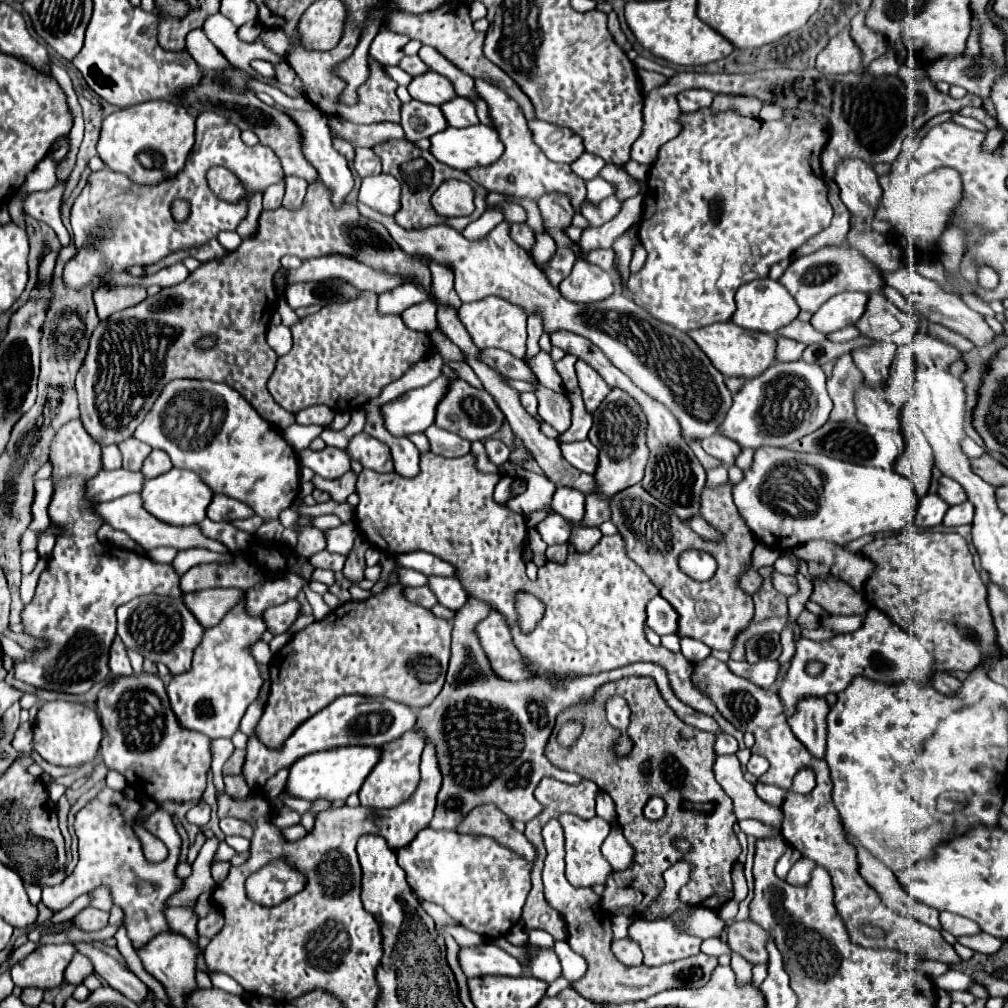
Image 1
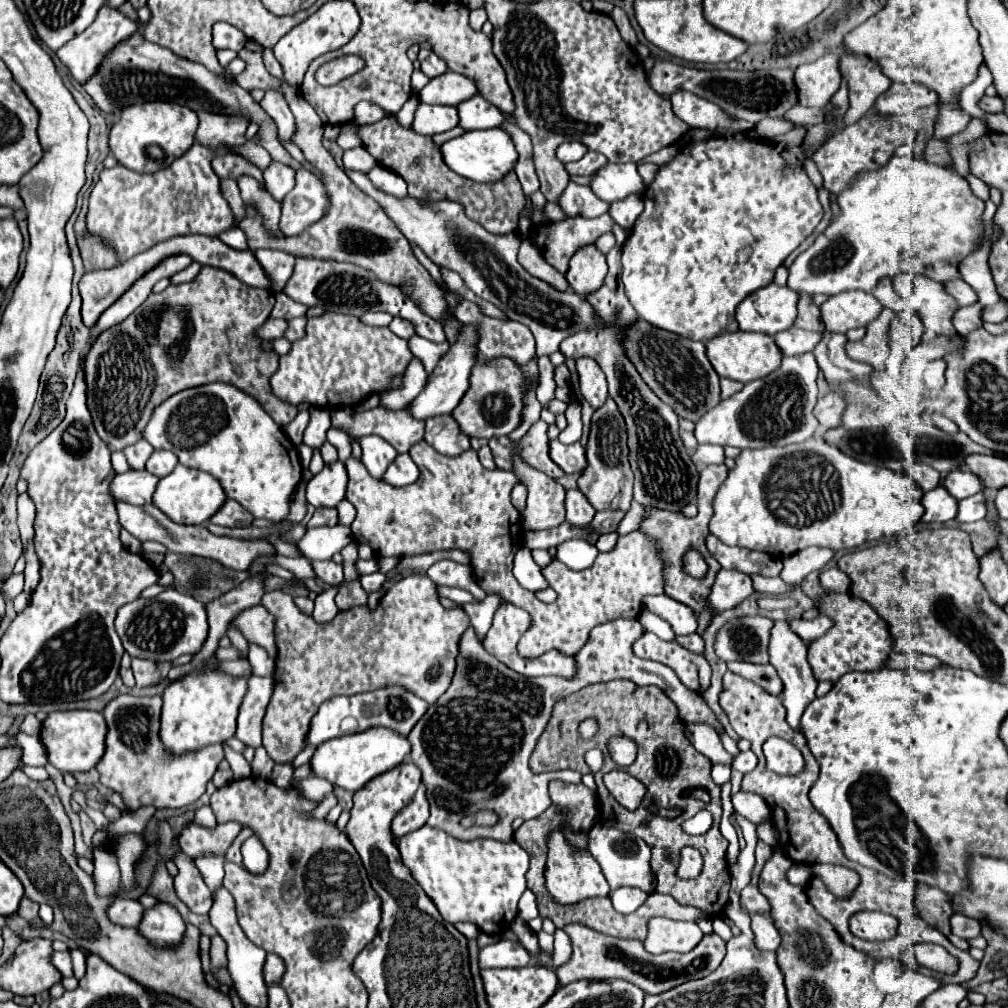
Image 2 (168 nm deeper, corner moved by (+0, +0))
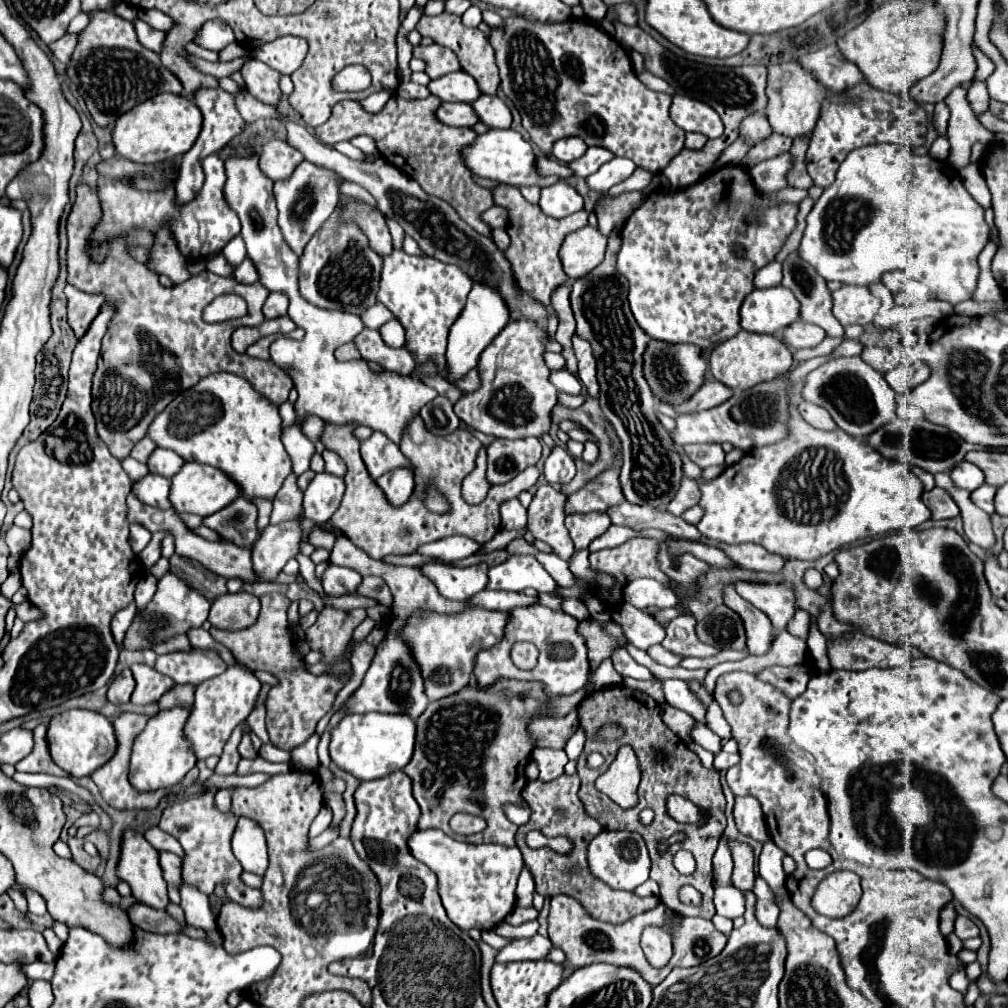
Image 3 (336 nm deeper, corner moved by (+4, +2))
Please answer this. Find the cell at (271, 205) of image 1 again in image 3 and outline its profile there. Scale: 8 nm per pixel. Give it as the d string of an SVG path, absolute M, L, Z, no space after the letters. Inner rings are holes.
M271 140L261 148L259 166L265 172L265 176L277 182L289 178L301 160L303 156L297 150L293 150L285 140Z

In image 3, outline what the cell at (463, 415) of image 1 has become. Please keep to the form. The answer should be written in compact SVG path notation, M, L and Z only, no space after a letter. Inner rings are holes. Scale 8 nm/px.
M511 320L505 326L505 330L501 330L501 334L493 338L493 342L483 350L479 358L481 386L469 394L463 394L457 400L455 414L459 416L459 420L483 434L491 434L497 438L527 438L527 436L539 438L543 432L549 432L551 424L549 412L557 404L557 390L549 382L549 368L541 358L541 354L545 352L543 340L547 340L547 336L535 322Z

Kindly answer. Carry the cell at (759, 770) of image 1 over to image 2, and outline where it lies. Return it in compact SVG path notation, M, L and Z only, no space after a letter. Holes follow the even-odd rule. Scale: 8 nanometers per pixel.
M747 750L747 752L741 752L741 754L737 754L735 758L733 758L733 770L739 770L739 772L751 772L753 768L757 766L757 756L751 752L751 750Z

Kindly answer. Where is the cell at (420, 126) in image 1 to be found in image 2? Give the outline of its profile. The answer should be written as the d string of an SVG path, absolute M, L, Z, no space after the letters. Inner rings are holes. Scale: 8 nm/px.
M421 104L415 112L413 130L423 136L433 136L439 132L447 132L459 124L457 108L455 106L429 106Z

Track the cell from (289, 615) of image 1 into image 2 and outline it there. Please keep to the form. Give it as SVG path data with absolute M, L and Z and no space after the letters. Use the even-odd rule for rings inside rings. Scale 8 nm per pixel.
M261 604L239 612L229 622L229 626L235 626L247 638L247 642L265 648L269 658L275 660L277 646L273 640L273 616L269 616L269 612L265 612Z

